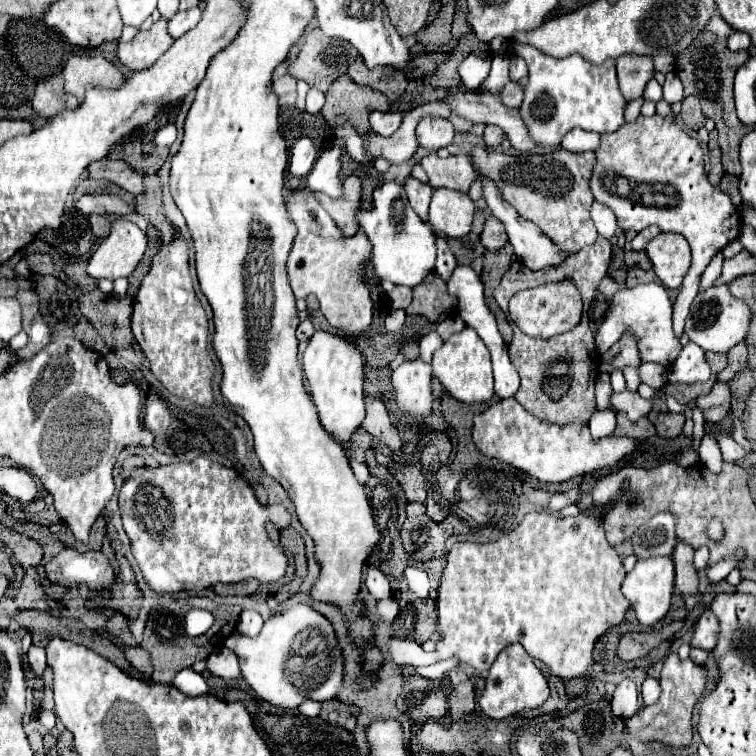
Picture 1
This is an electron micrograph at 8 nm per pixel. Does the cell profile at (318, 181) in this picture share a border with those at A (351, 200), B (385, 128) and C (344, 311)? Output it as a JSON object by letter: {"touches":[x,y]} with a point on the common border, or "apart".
{"A":{"touches":[330,195]},"B":"apart","C":{"touches":[309,189]}}

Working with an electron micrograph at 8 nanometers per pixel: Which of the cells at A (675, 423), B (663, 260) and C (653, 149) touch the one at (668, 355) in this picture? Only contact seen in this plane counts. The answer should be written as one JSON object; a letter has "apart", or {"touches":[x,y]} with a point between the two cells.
{"A":"apart","B":{"touches":[663,284]},"C":{"touches":[672,321]}}

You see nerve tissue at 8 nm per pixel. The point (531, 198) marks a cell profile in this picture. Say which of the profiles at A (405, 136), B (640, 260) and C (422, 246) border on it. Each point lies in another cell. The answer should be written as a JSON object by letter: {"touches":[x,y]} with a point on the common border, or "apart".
{"A":"apart","B":"apart","C":"apart"}

